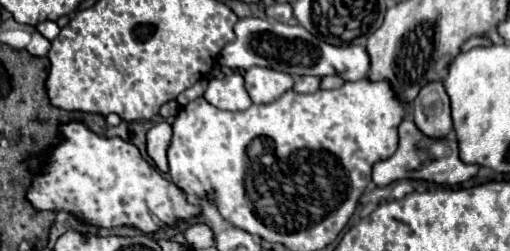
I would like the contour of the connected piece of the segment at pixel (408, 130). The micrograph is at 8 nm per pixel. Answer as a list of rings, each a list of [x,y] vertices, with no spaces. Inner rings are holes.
[[[406,118],[400,124],[400,142],[398,142],[398,150],[388,158],[382,160],[374,166],[372,170],[372,180],[378,186],[388,186],[396,180],[428,180],[428,182],[436,182],[436,184],[462,184],[470,178],[474,178],[480,170],[478,164],[464,164],[458,156],[458,142],[452,138],[432,138],[426,136],[424,132],[418,130],[418,126],[414,124],[414,120]]]

